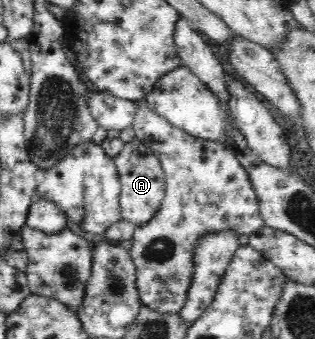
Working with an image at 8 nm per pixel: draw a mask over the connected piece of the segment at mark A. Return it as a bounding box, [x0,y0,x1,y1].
[114,138,165,226]

